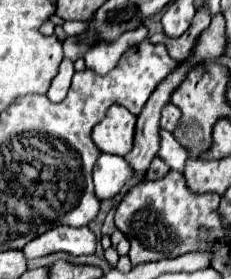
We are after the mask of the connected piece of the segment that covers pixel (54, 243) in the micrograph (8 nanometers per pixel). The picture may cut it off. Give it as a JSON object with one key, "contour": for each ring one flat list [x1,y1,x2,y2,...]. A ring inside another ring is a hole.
{"contour":[[88,226,52,228,44,232,44,236,38,236,36,240,28,242,22,248,28,260,54,254,54,252,68,252,72,256,80,256,80,254,94,254,94,250,96,250,96,236,90,232]]}

